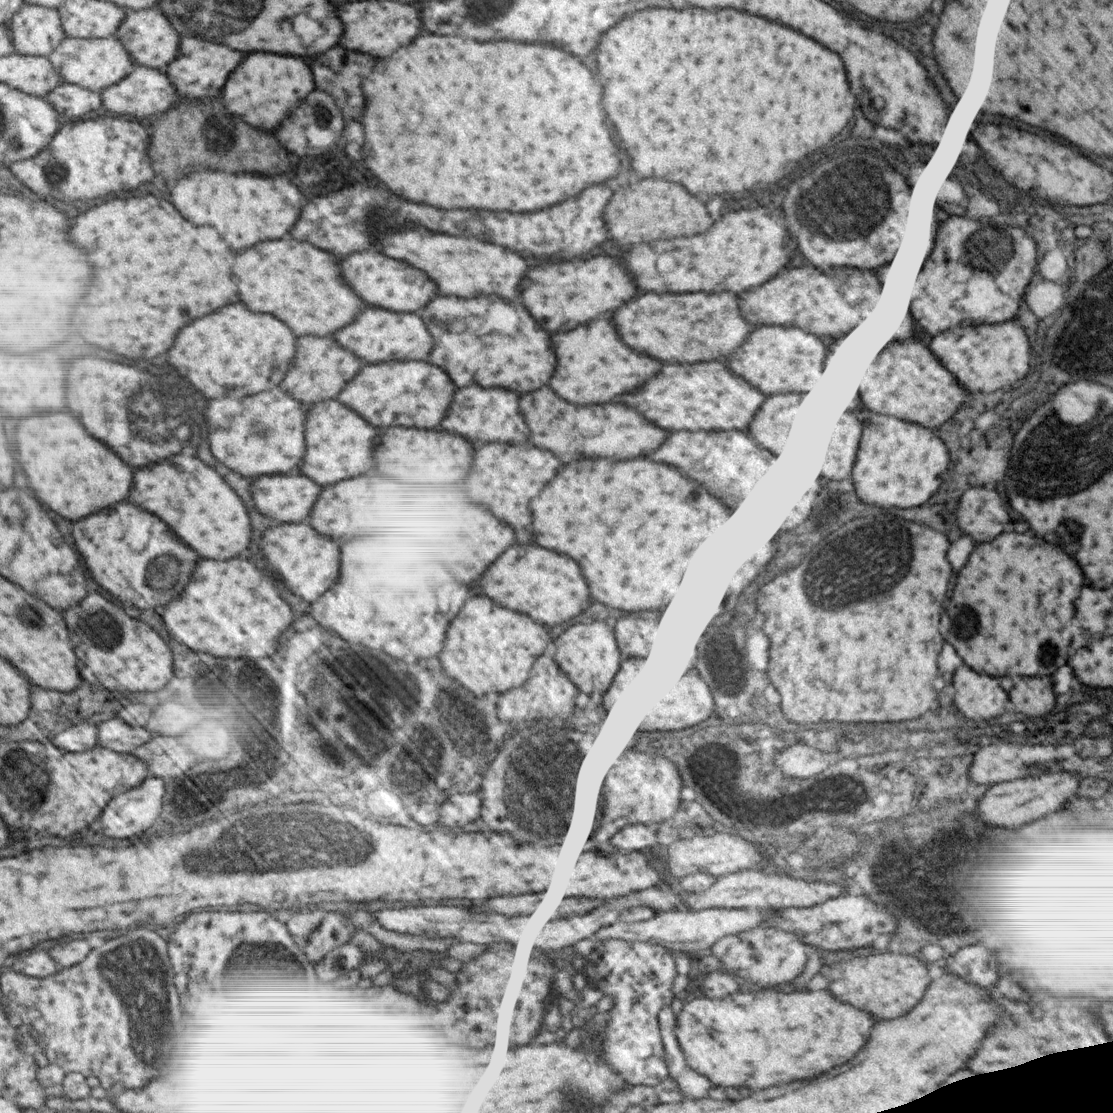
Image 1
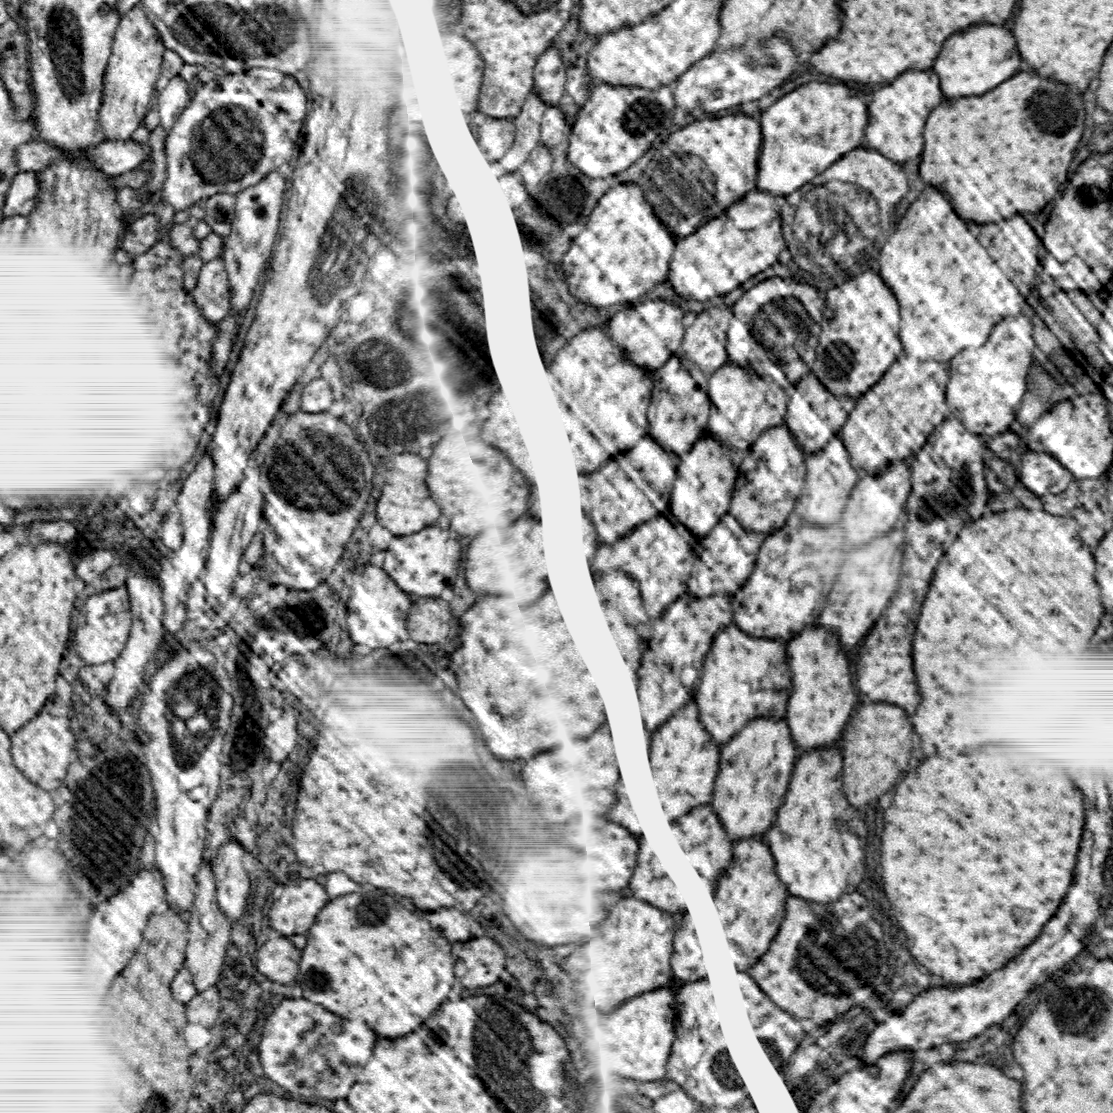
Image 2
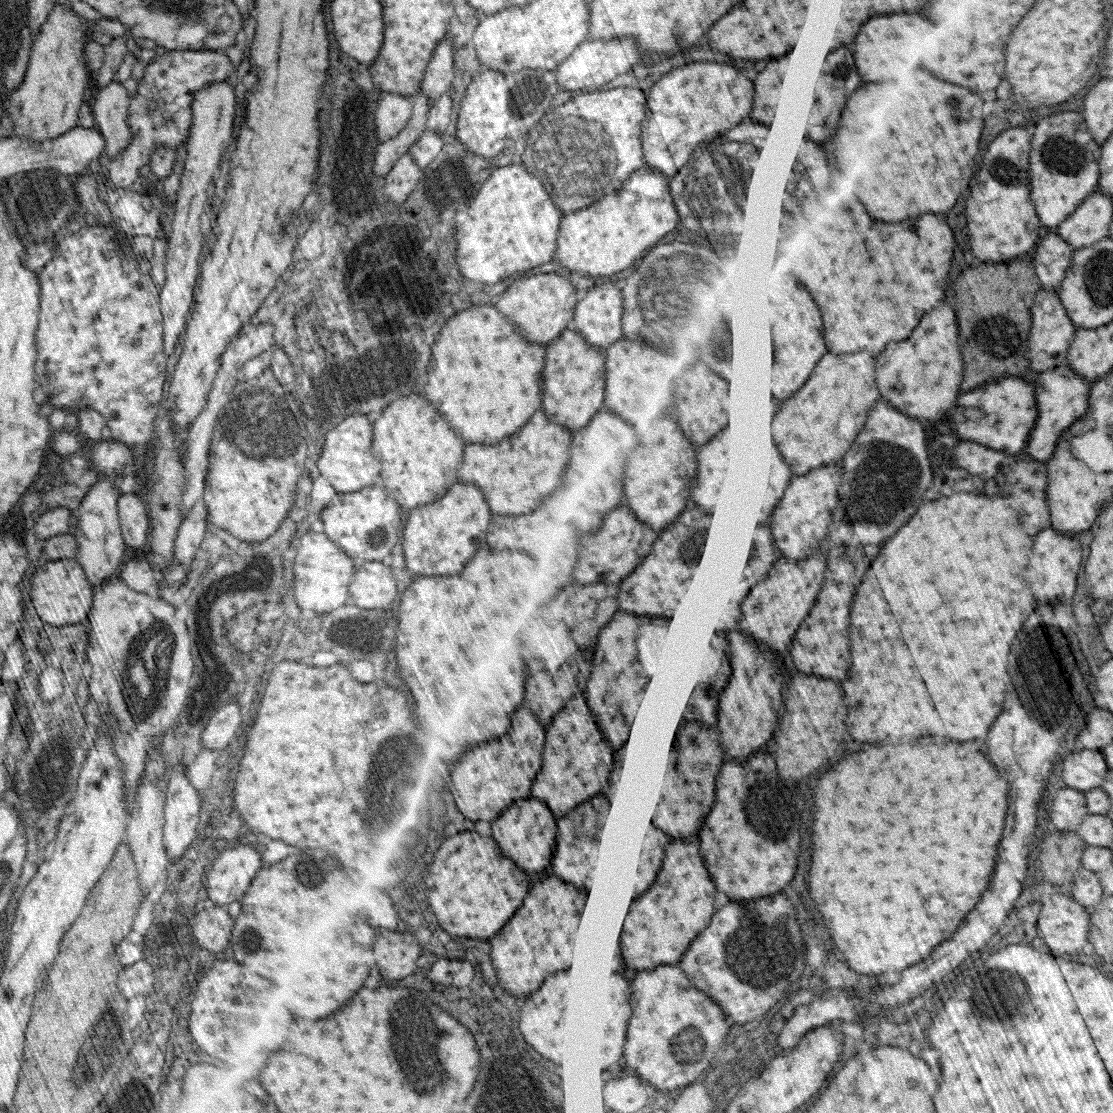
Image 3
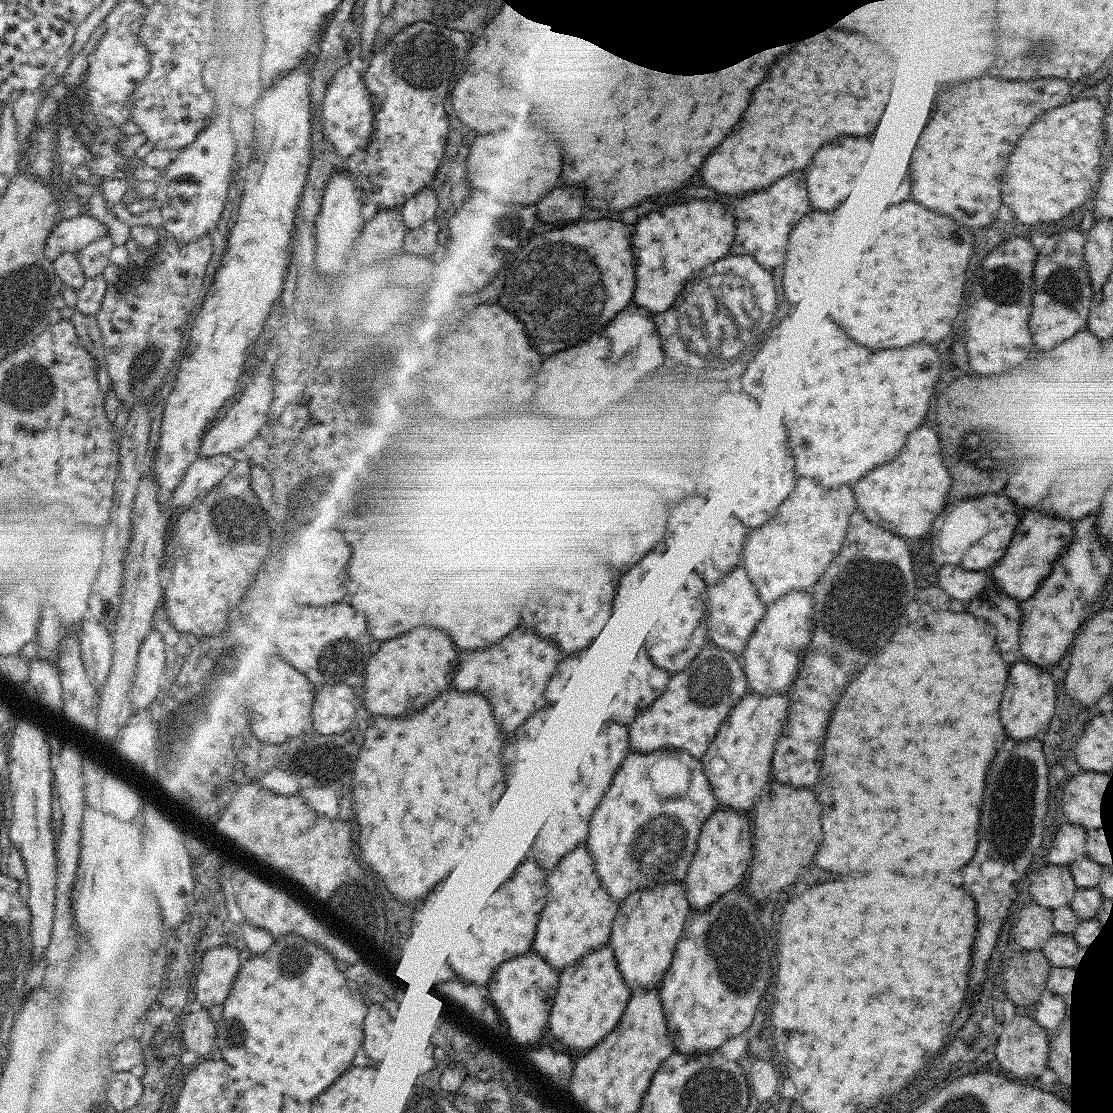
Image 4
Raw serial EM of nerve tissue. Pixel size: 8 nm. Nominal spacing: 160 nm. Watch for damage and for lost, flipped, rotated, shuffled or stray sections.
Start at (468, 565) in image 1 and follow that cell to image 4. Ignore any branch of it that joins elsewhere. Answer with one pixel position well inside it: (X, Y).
(478, 609)

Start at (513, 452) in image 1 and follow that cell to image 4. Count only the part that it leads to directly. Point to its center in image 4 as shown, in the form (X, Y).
(513, 674)

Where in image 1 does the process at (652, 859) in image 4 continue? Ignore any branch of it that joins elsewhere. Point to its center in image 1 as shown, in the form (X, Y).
(594, 368)

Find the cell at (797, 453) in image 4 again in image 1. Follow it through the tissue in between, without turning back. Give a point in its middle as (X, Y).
(154, 271)

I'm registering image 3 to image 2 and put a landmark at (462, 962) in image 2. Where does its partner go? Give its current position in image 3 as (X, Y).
(384, 944)

